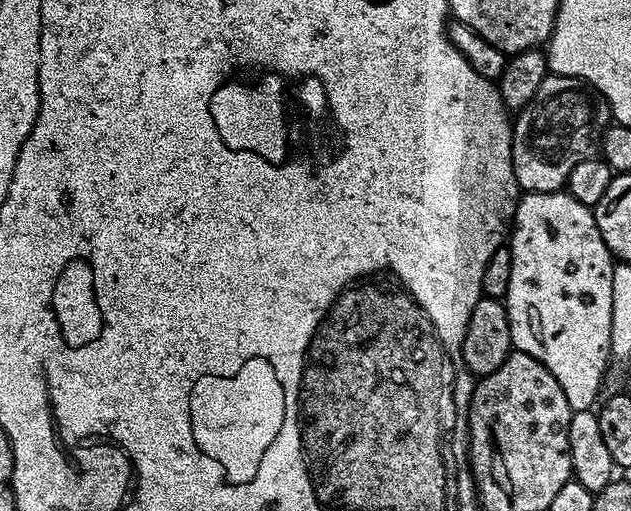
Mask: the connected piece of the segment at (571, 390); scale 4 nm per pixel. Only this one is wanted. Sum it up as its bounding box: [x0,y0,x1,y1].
[504,190,615,410]

